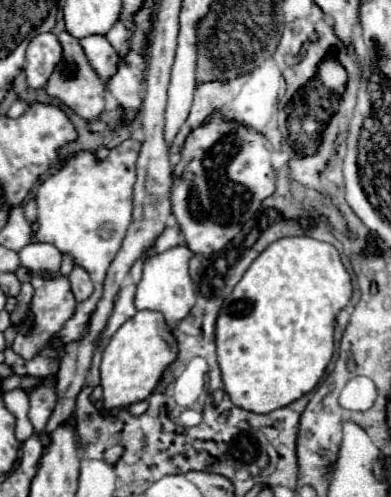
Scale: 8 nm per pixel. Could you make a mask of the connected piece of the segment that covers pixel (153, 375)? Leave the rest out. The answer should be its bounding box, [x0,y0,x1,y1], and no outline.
[101,311,177,409]

